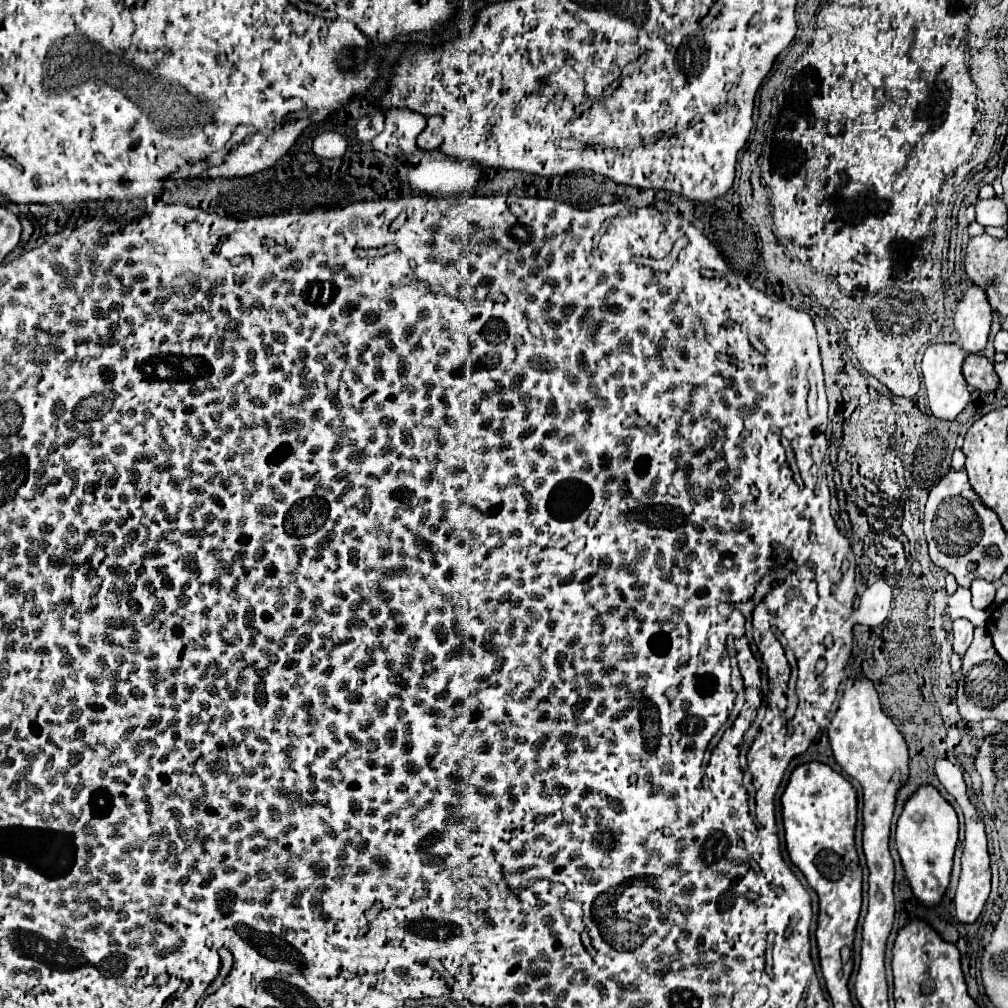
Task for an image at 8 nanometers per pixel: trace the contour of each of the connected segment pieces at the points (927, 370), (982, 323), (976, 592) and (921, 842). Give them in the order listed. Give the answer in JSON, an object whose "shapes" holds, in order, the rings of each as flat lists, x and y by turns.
{"shapes":[[[945,343,931,345,923,355,921,371,925,375,927,401,929,401,931,413,937,419,953,421,969,403,969,385,965,385,965,379,961,377,963,359,965,359,965,353,959,349,959,345,945,345]],[[971,285,953,315,955,331,959,333,961,347,965,349,965,353,979,353,985,349,991,327,991,315,993,311,987,301,985,289,981,289,979,285]],[[975,579,969,589,973,595,975,609,987,609,995,601,995,587,993,587,993,583,989,583,985,579]],[[931,785,917,789,917,793,905,803,905,809,897,821,895,843,901,855,905,877,913,889,915,899,927,909,935,909,949,887,953,855,957,847,957,829,957,813]]]}

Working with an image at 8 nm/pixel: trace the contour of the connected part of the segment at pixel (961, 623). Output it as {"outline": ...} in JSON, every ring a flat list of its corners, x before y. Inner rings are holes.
{"outline":[[957,619,953,623,953,651,963,657,967,647,971,645,973,639,973,625,967,619]]}

